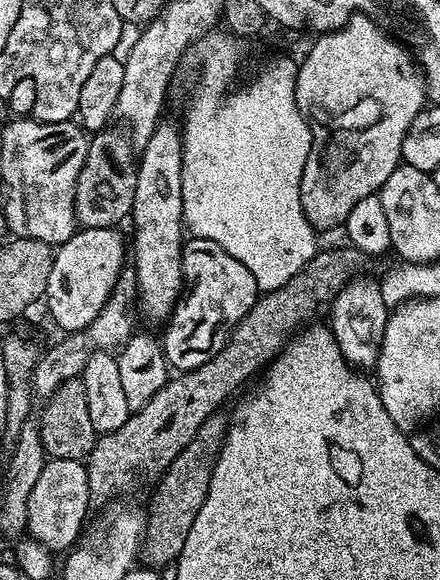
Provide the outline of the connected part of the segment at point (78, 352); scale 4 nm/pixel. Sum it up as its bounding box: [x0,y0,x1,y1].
[32,269,138,397]

